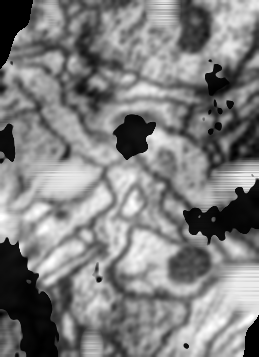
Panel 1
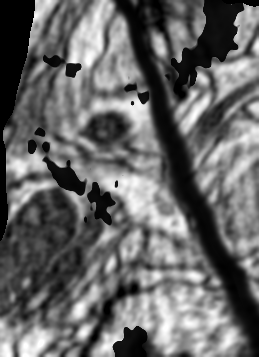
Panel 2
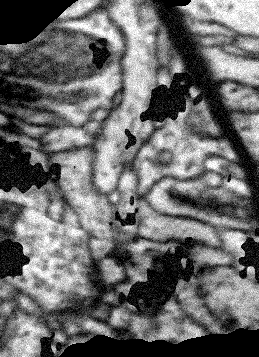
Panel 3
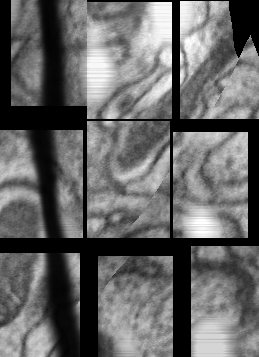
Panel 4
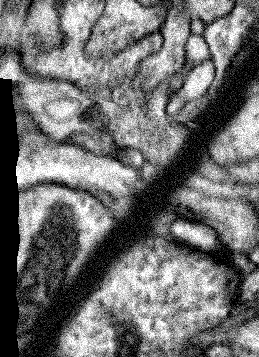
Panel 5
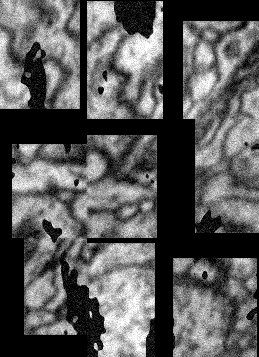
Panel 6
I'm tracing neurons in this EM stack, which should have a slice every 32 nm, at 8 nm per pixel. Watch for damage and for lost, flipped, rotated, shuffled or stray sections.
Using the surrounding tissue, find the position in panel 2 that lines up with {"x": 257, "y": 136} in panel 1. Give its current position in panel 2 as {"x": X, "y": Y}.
{"x": 73, "y": 251}

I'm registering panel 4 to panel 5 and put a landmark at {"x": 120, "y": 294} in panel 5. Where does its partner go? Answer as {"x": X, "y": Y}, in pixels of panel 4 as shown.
{"x": 118, "y": 327}

